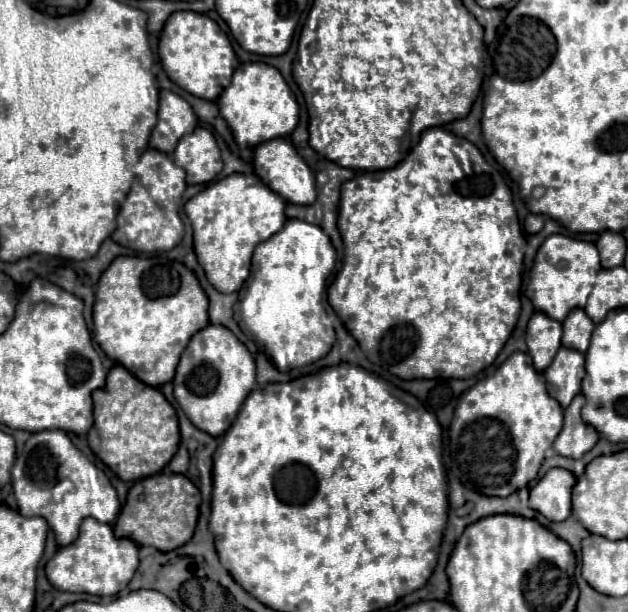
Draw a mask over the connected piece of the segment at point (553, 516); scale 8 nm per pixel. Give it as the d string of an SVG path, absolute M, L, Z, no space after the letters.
M551 468L537 486L531 488L529 508L537 510L551 522L563 522L571 516L571 490L575 476L563 468Z

